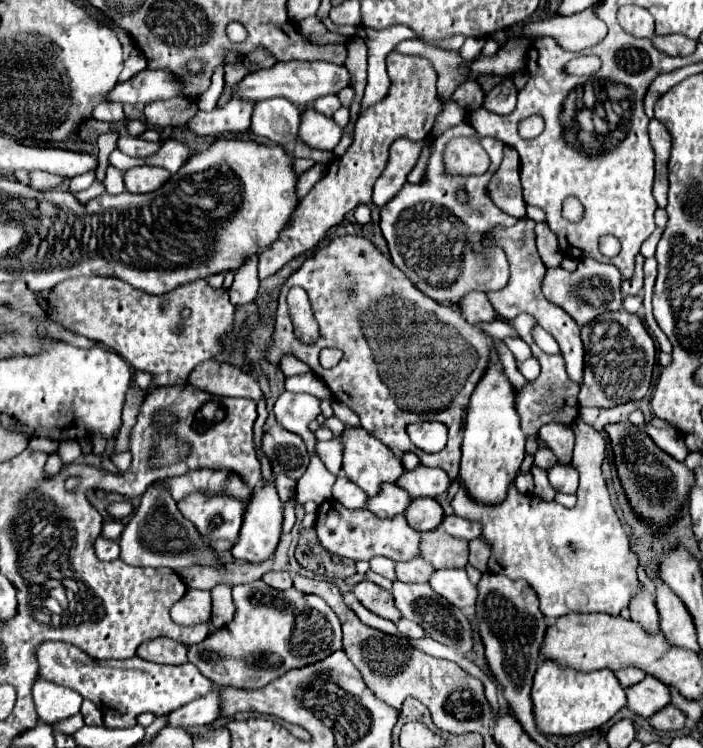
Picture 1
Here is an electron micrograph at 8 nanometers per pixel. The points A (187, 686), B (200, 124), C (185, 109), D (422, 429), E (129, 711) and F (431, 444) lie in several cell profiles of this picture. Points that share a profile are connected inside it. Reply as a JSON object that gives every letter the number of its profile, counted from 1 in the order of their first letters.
{"A":1,"B":2,"C":3,"D":4,"E":1,"F":4}

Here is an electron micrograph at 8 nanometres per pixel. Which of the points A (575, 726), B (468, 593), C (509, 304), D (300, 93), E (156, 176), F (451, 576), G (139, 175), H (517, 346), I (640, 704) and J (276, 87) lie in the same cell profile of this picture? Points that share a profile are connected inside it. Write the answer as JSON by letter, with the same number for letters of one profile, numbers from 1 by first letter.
{"A":1,"B":2,"C":3,"D":4,"E":5,"F":2,"G":5,"H":6,"I":7,"J":4}

